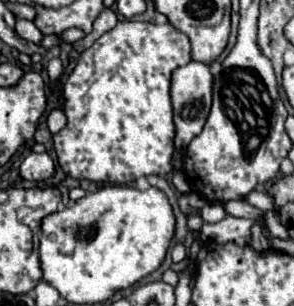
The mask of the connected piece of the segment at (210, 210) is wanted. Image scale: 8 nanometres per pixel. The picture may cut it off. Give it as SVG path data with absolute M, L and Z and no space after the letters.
M207 204L207 206L201 208L201 218L203 218L205 222L215 224L215 222L223 220L223 216L225 216L225 210L223 210L221 204Z

